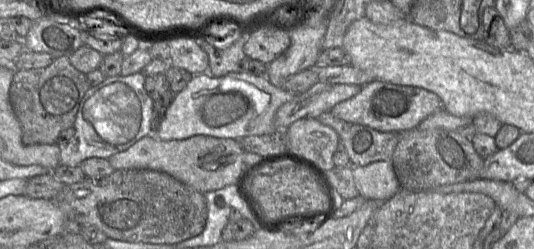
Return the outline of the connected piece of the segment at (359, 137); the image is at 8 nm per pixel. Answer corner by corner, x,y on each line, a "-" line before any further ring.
325,112
316,118
333,128
350,158
353,166
367,166
376,161
392,161
399,141
397,132
381,132
368,126
345,122

